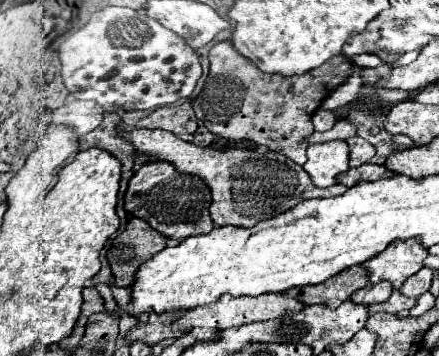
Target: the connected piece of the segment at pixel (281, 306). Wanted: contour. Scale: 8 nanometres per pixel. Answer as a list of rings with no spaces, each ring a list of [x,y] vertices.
[[[287,293],[283,295],[257,295],[257,297],[231,297],[231,295],[223,295],[221,299],[217,299],[211,305],[203,305],[203,307],[193,307],[187,309],[187,313],[183,317],[179,317],[175,323],[171,323],[173,331],[185,331],[189,333],[195,327],[213,327],[213,329],[227,329],[227,327],[239,327],[251,321],[269,321],[269,319],[277,319],[287,311],[301,311],[305,305],[299,303],[297,299],[289,297]]]

